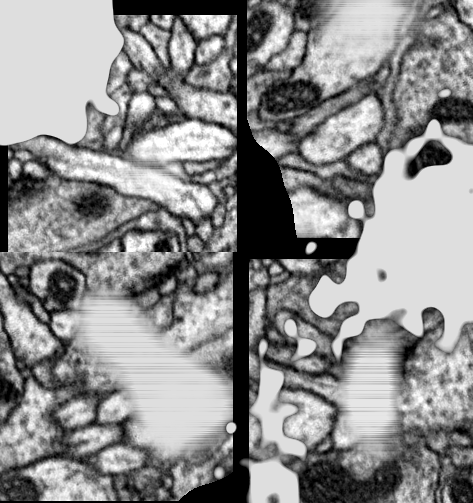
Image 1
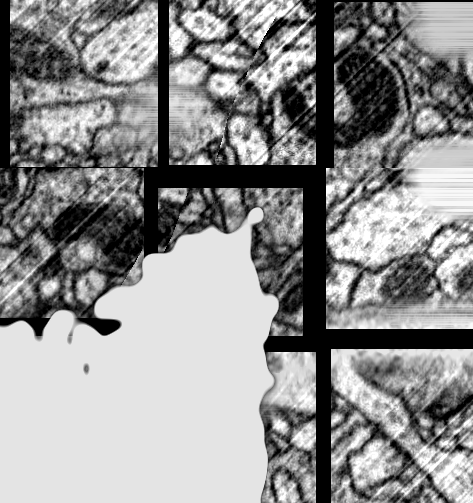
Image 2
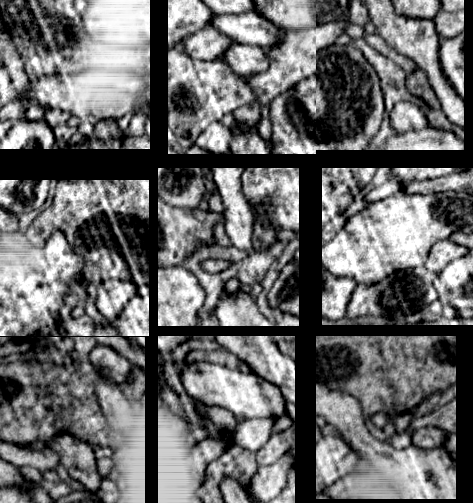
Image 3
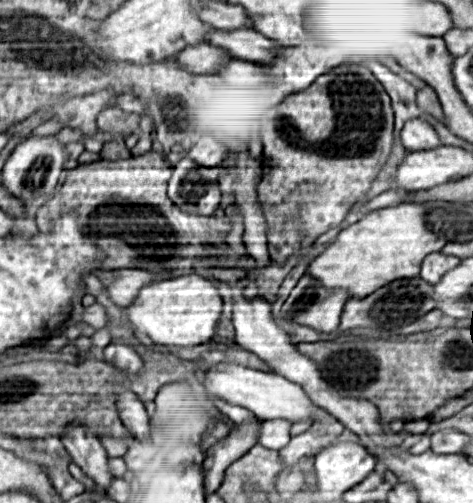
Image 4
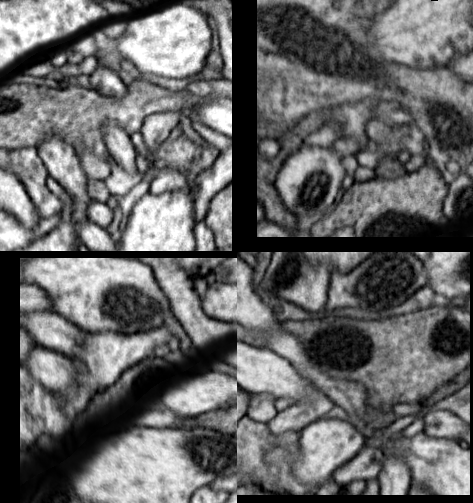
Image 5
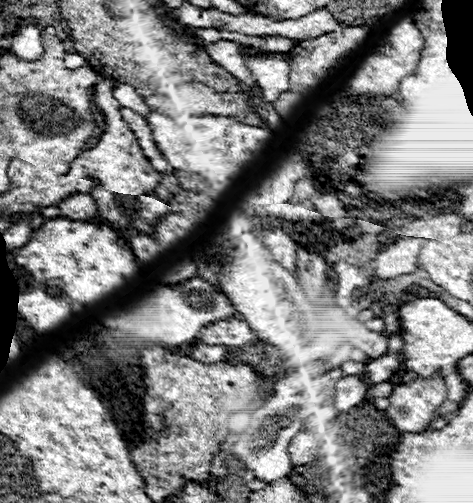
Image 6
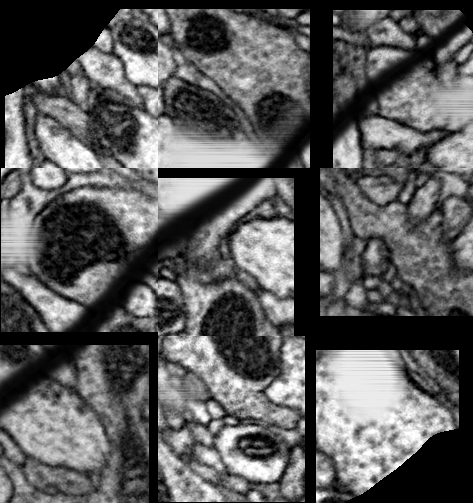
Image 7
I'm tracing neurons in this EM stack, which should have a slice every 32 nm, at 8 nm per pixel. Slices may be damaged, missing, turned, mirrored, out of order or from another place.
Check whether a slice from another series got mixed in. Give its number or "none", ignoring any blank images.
6

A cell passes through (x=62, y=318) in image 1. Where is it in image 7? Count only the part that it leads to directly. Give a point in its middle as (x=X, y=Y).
(x=139, y=299)

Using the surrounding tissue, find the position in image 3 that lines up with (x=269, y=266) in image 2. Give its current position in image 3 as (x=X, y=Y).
(x=268, y=253)

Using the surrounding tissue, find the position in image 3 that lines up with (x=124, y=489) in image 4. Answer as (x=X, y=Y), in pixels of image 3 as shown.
(x=111, y=490)

